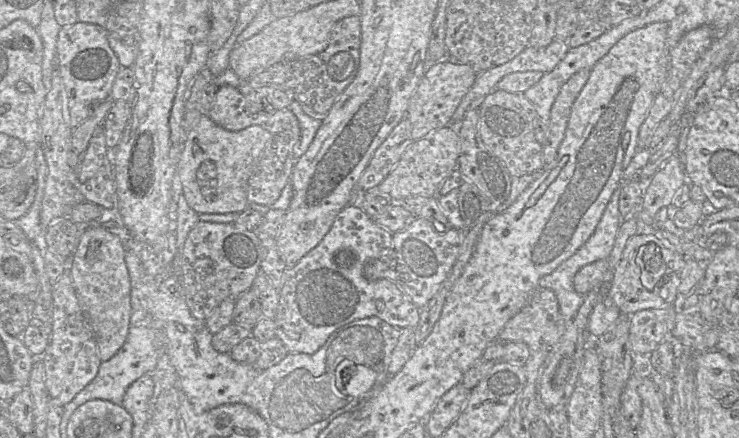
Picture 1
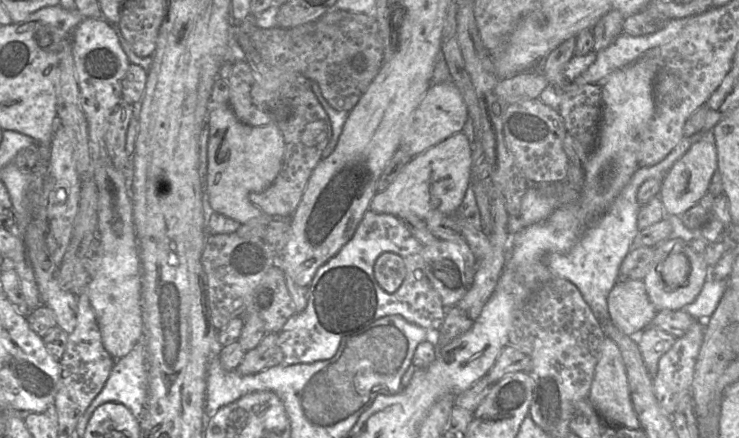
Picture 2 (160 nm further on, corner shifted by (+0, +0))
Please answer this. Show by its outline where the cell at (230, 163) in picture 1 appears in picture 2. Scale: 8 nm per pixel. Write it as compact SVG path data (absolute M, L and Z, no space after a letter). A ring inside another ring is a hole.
M211 102L208 119L208 168L205 189L211 209L241 224L262 222L266 225L273 217L255 206L250 200L250 194L267 190L279 174L285 151L282 133L271 124L254 127L243 123L228 102Z

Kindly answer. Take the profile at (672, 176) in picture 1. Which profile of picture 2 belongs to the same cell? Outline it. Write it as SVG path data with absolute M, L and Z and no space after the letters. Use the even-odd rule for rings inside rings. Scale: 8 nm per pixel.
M712 133L695 142L665 174L658 197L665 215L680 215L696 205L708 192L710 181L717 172L717 148Z

